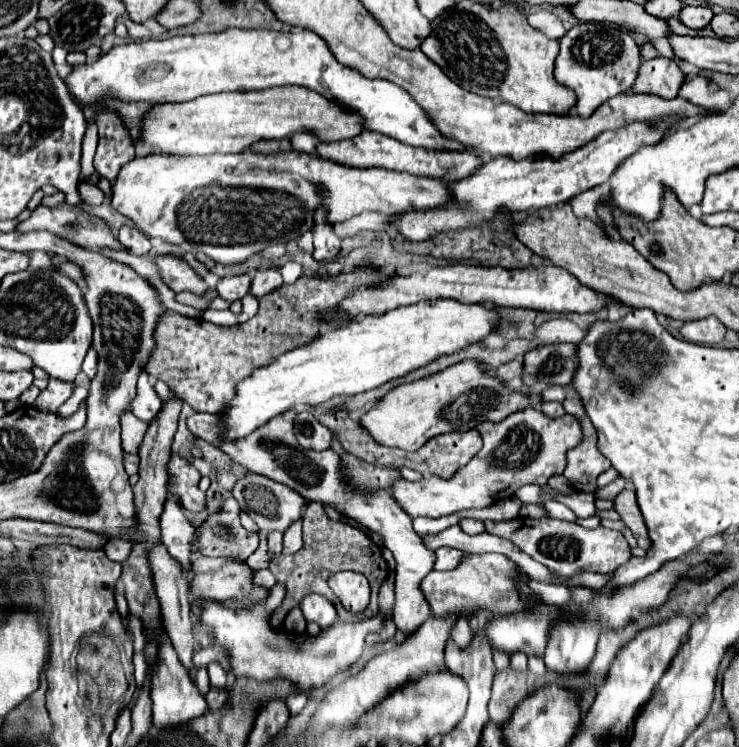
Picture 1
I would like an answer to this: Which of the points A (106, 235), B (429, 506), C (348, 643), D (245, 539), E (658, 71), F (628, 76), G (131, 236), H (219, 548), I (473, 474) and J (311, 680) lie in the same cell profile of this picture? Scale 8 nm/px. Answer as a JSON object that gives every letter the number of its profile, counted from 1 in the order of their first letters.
{"A":1,"B":2,"C":3,"D":4,"E":5,"F":6,"G":7,"H":4,"I":2,"J":3}

